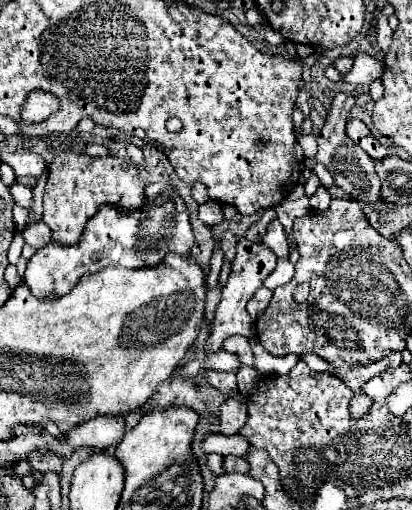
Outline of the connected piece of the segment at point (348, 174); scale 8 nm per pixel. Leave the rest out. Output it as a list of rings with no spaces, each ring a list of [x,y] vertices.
[[[339,92],[333,98],[331,110],[329,110],[325,124],[323,124],[319,138],[317,138],[319,152],[313,158],[305,158],[305,166],[307,168],[313,168],[315,164],[325,166],[333,174],[333,180],[341,190],[349,192],[353,198],[359,198],[359,200],[365,200],[371,204],[379,204],[383,200],[379,196],[379,178],[375,176],[375,162],[345,132],[345,124],[347,124],[347,118],[349,118],[353,104],[355,104],[355,98],[353,98],[353,94],[347,94],[347,92]]]

